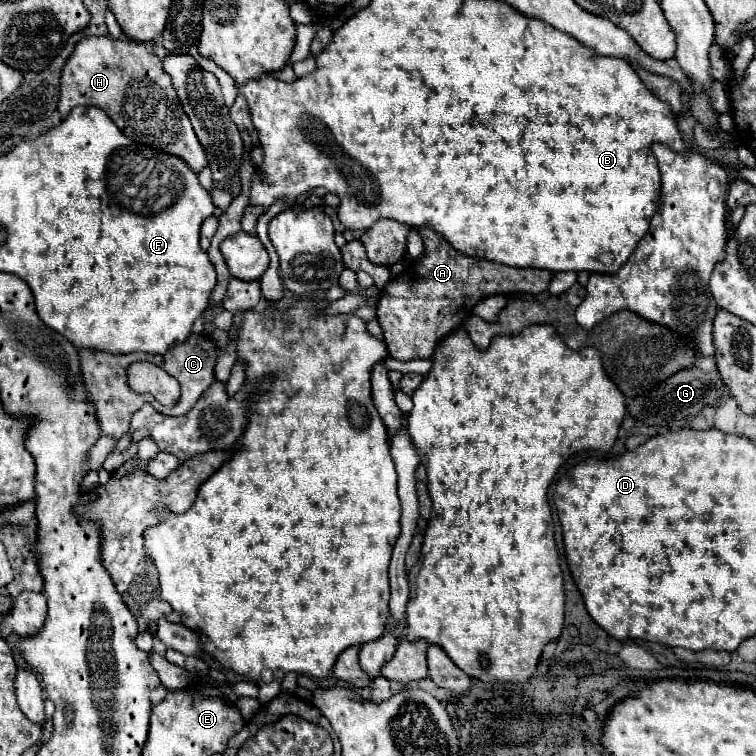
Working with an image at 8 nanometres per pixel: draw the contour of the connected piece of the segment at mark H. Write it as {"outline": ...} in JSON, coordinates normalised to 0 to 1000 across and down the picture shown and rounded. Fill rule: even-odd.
{"outline":[[[143,46],[106,54],[82,91],[77,147],[87,155],[103,139],[138,144],[167,181],[238,208],[257,229],[272,221],[272,202],[265,187],[259,187],[259,176],[249,152],[238,144],[238,134],[233,134],[233,118],[214,91],[214,81],[188,57],[148,52]]]}

